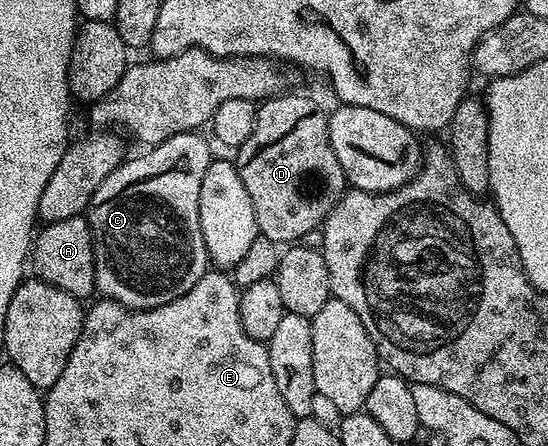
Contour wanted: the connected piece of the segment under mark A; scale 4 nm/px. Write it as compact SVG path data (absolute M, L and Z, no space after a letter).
M83 215L40 226L31 245L29 263L32 268L35 266L34 274L38 278L75 299L87 301L96 294L95 238L91 236L91 225Z

